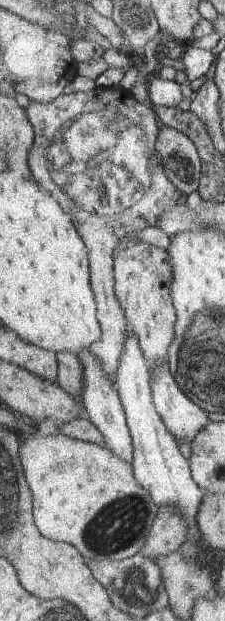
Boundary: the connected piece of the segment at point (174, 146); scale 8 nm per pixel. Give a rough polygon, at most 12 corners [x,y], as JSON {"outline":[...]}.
{"outline":[[160,126],[156,148],[183,196],[199,190],[202,161],[181,130]]}

